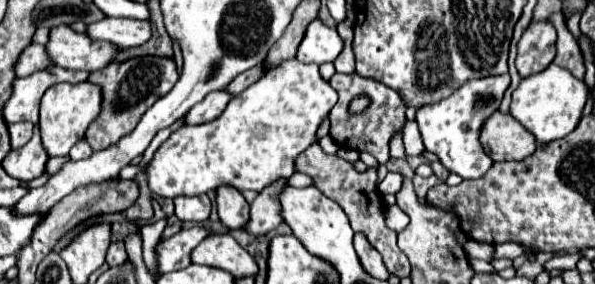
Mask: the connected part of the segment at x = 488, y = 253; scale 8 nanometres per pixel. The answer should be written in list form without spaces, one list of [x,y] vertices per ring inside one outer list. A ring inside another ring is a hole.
[[[468,239],[468,241],[464,243],[464,249],[466,249],[468,257],[484,259],[484,261],[488,261],[488,263],[492,263],[492,259],[494,259],[494,245],[490,245],[490,243],[478,243],[478,241]]]

